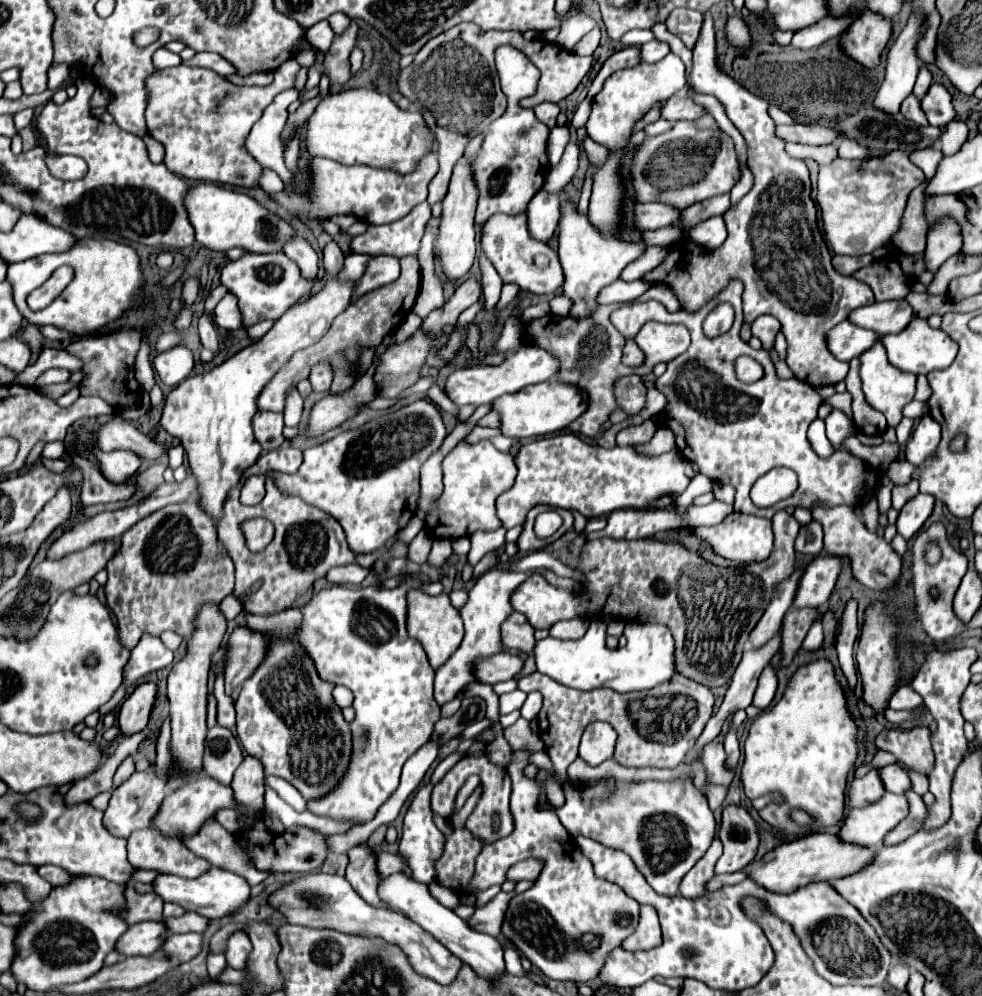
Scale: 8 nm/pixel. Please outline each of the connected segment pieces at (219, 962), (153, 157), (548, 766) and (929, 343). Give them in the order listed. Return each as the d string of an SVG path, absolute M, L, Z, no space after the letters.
M216 953L216 955L208 955L208 973L212 979L218 979L218 975L222 975L226 971L228 963L224 959L224 953Z
M144 135L142 139L144 139L144 143L146 143L146 149L148 149L148 157L150 157L150 161L152 161L152 163L160 163L160 161L164 159L164 147L162 147L156 139L152 139L150 135Z
M544 750L530 755L529 763L535 764L540 769L546 769L550 775L554 775L554 768Z
M914 317L912 323L902 333L886 335L882 339L882 345L886 347L888 361L894 367L914 373L914 375L928 375L930 371L944 369L944 367L952 365L952 359L956 359L956 349L958 349L956 341L952 341L950 335L944 335L942 329L932 329L926 323L926 319L920 319L920 317Z

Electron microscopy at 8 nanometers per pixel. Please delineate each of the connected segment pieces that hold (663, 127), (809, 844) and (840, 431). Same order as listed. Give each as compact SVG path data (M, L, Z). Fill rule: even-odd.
M660 118L656 122L647 125L644 131L646 134L650 134L651 136L657 136L669 130L671 127L672 125L669 121Z
M812 833L804 835L804 839L786 841L774 847L768 855L764 855L760 861L752 861L748 865L748 875L758 885L776 891L776 893L792 893L798 887L804 887L814 881L834 881L842 879L844 875L854 875L856 871L862 871L872 859L876 857L876 849L862 847L856 843L844 843L838 835L832 833Z
M832 409L832 413L826 417L826 435L832 441L832 445L836 447L836 451L848 451L844 447L844 441L848 437L854 437L856 429L854 429L852 419L844 411Z

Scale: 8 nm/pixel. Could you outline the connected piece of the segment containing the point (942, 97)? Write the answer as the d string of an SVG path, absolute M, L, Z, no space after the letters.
M932 83L926 97L922 99L922 109L928 117L928 123L934 127L942 127L954 119L952 95L940 83Z

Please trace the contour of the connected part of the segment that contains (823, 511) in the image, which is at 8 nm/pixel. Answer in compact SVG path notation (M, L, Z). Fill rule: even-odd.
M840 505L840 507L812 507L812 517L816 521L820 521L824 527L824 547L828 547L828 553L832 553L832 555L846 553L852 563L854 577L862 585L866 585L870 589L886 589L900 577L900 569L902 569L900 555L892 549L892 545L884 537L870 533L864 527L862 519L856 515L856 511L852 511L852 507L844 507L844 505Z

